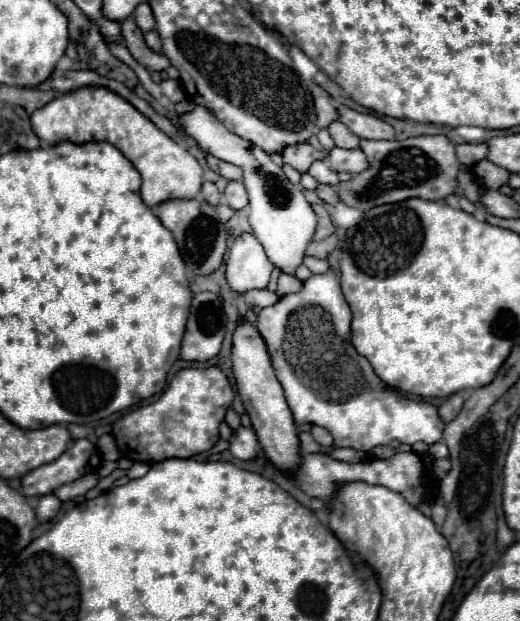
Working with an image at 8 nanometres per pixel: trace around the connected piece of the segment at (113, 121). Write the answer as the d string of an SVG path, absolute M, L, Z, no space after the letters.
M79 87L55 97L45 107L31 113L31 127L39 139L55 145L59 141L87 143L107 141L115 145L141 173L141 197L153 207L171 197L197 197L203 183L203 169L197 159L167 133L163 133L151 119L139 113L129 101L107 87Z

